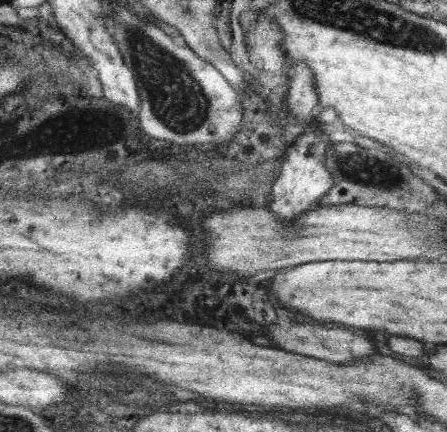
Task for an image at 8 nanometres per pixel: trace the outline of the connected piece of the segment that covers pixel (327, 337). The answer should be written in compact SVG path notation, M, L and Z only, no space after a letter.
M270 325L266 327L266 337L275 343L276 348L294 352L311 358L325 359L332 363L343 364L371 358L378 354L372 341L346 333L342 329L322 329L316 325L294 325L294 327L282 327L282 325Z

